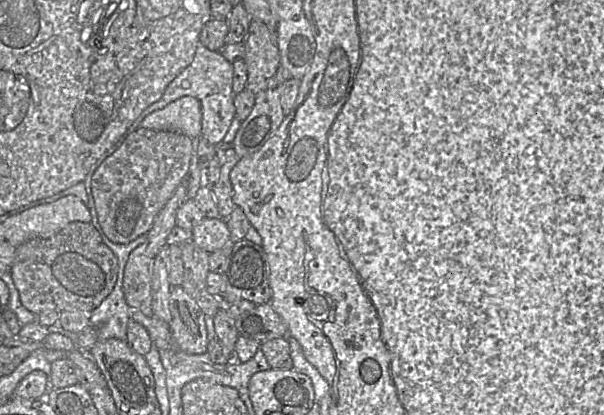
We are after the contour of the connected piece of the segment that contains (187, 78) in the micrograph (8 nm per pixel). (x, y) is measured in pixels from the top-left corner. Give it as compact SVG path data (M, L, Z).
M199 44L194 60L192 63L186 67L173 81L169 83L169 85L166 87L163 95L161 98L151 104L149 107L147 107L142 113L139 119L141 117L145 117L148 114L161 109L168 105L171 102L174 102L177 99L180 99L184 96L191 96L196 99L198 99L201 103L202 107L202 135L205 137L211 144L218 146L218 151L225 151L226 149L233 147L233 141L235 139L235 136L239 130L240 127L237 127L237 130L235 131L235 134L233 135L232 141L223 143L223 139L232 123L232 121L236 118L236 109L234 106L234 96L232 89L232 81L233 81L233 65L232 63L228 62L219 51L212 51L208 49L207 47L203 46L202 44Z

